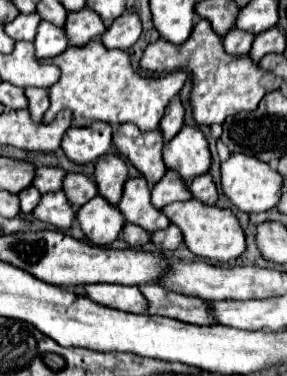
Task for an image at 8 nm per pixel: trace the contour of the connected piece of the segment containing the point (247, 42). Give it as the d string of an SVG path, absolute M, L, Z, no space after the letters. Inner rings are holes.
M232 28L232 32L228 32L224 36L224 48L228 50L228 54L240 56L240 54L248 54L254 42L254 34L244 32L240 28Z

